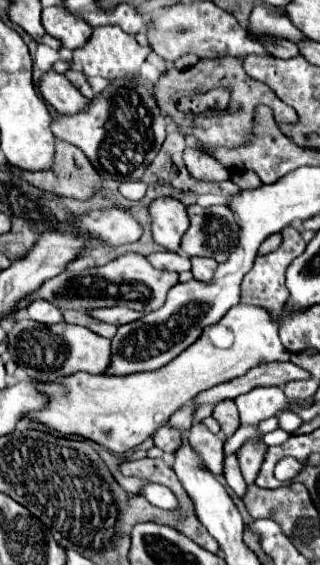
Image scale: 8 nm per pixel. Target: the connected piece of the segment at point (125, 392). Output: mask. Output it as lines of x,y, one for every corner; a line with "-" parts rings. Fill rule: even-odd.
237,304
233,306
217,324
211,324
205,328
201,338
189,346
173,364
167,364
165,368
159,368
157,372
137,372
129,376
93,376
89,372
75,372
67,378
61,378
57,382
41,382
37,390
47,398
47,404
39,412
29,412
25,418
41,422
65,438
69,436
81,436
85,440
97,442
103,448
111,450
113,454
125,454
133,448
137,448
141,442
145,442
153,432
161,426
165,426
171,418
171,414
181,408
183,404
191,402
199,392
205,392
217,384
229,382
237,376
243,376
249,368
265,364
265,362
285,362
289,360
291,352
285,350
285,346
279,340
279,320
275,320
267,308
253,306
253,304

